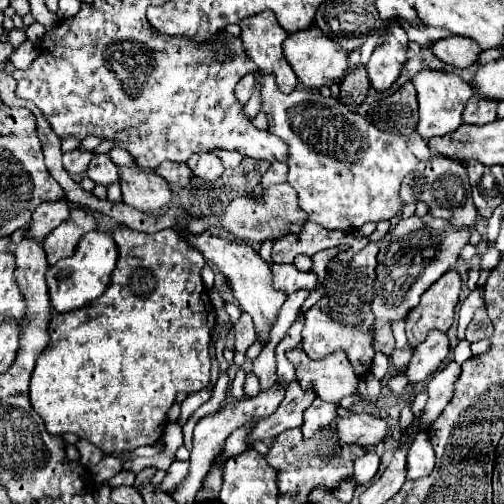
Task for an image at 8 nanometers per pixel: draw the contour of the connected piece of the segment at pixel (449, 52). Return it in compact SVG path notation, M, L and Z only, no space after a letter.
M449 35L435 43L433 55L445 63L459 67L459 69L467 69L473 63L477 63L477 59L481 55L481 47L477 47L477 43L473 39Z

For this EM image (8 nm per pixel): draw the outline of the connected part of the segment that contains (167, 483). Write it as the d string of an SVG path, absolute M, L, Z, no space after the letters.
M173 461L173 465L171 465L169 471L167 471L167 477L165 477L163 483L161 483L163 493L173 495L173 493L175 493L175 487L177 487L187 475L189 475L189 461Z

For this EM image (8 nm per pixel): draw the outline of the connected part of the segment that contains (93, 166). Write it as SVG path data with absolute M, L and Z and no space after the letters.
M95 155L89 163L89 169L87 169L87 175L95 181L95 183L101 183L101 185L109 185L113 181L119 179L119 169L113 165L111 157L109 155Z

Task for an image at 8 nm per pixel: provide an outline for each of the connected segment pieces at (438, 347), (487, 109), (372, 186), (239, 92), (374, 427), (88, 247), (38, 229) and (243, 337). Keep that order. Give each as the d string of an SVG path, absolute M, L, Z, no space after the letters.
M431 331L427 339L415 347L415 355L411 357L405 375L409 377L409 383L419 383L427 377L431 377L443 363L443 359L449 353L449 339L443 331Z
M471 97L465 111L463 111L463 123L485 125L495 119L497 119L497 101L493 101L493 99Z
M257 71L261 83L261 113L267 115L269 131L289 145L289 177L287 183L297 191L301 209L307 211L309 221L323 225L325 229L353 231L367 221L387 221L401 215L403 201L399 199L399 189L407 173L415 169L419 159L409 151L407 139L379 131L359 113L339 103L339 99L323 97L319 91L295 89L291 93L281 93L277 89L275 77Z
M247 73L247 75L237 83L237 87L235 87L235 97L239 99L241 105L245 105L245 103L249 101L253 89L255 89L255 75L253 75L253 73Z
M355 413L351 417L337 417L335 429L339 431L341 443L357 443L357 445L377 445L389 439L391 427L385 419L373 417L369 413Z
M89 231L87 235L83 235L83 239L79 241L79 245L71 257L61 259L53 267L47 269L47 287L49 287L49 297L51 297L53 309L59 313L73 311L73 309L79 309L79 307L91 303L99 295L103 295L103 291L109 285L111 271L115 269L117 257L119 257L119 249L115 247L115 239L111 233Z
M59 199L59 201L51 201L51 203L41 203L41 207L35 209L35 213L33 213L31 231L27 233L27 237L35 237L35 239L41 241L67 215L69 215L69 203L67 203L67 199Z
M241 313L237 325L235 325L235 351L245 353L249 349L249 345L255 343L255 329L251 323L251 317L247 313Z

